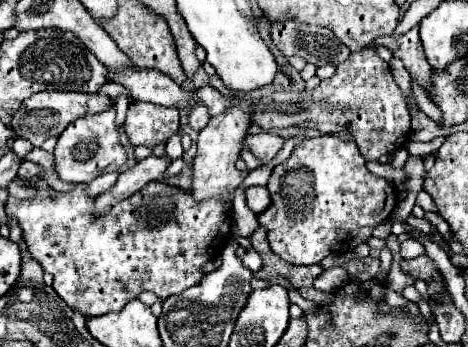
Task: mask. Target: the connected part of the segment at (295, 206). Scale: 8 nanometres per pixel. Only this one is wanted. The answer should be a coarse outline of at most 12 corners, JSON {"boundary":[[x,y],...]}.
{"boundary":[[299,142],[257,218],[289,264],[371,238],[397,204],[357,144]]}

